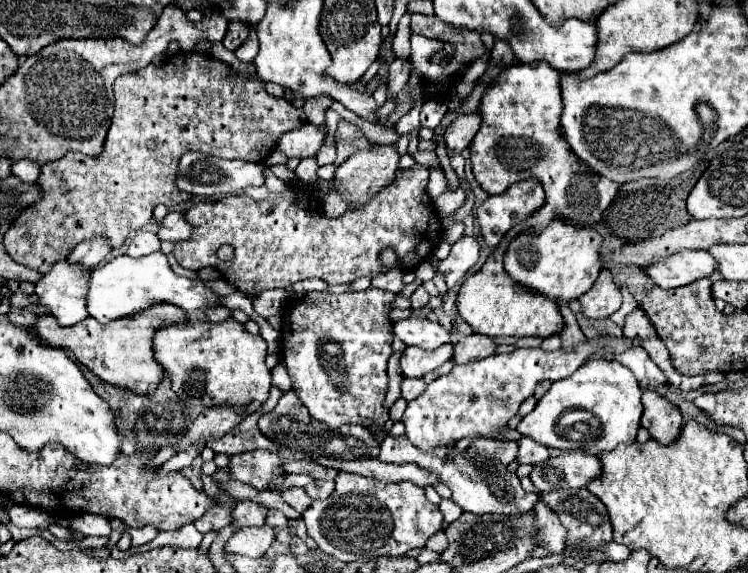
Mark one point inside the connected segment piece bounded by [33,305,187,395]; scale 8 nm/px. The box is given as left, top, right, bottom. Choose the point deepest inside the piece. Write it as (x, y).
(121, 353)

